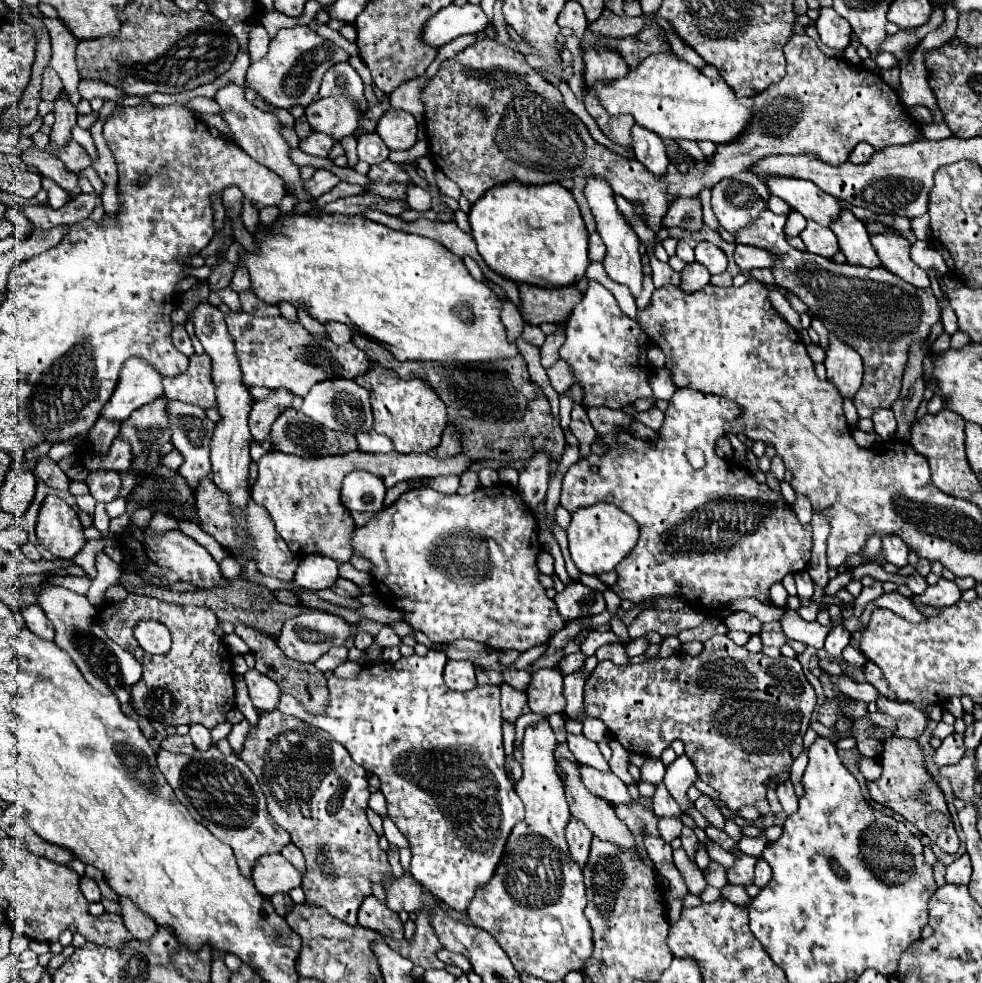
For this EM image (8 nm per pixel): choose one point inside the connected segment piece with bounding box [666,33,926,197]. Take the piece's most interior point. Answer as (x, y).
(824, 107)

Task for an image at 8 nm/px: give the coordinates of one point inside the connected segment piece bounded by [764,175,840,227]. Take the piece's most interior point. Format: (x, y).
(801, 195)

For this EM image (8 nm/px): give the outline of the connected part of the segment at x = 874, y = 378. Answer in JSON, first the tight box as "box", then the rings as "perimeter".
{"box":[736,211,940,417],"perimeter":[[[762,211],[758,223],[738,231],[736,243],[766,247],[786,255],[778,267],[772,267],[780,289],[794,291],[810,309],[812,315],[820,315],[826,329],[846,341],[858,351],[864,361],[864,381],[854,395],[854,407],[860,417],[872,417],[880,407],[892,407],[900,395],[902,375],[908,365],[910,345],[916,341],[926,341],[932,325],[940,321],[938,299],[932,289],[918,289],[898,275],[890,273],[886,267],[862,267],[850,263],[834,263],[832,259],[818,257],[812,253],[802,253],[790,247],[784,239],[786,217],[772,211]]]}

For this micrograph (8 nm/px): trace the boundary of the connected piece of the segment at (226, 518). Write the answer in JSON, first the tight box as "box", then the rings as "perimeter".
{"box":[196,479,238,553],"perimeter":[[[202,479],[196,487],[198,499],[198,515],[202,529],[212,535],[222,547],[228,547],[230,553],[238,553],[238,539],[234,537],[234,519],[230,517],[230,503],[226,503],[226,495],[214,487],[212,479]]]}

